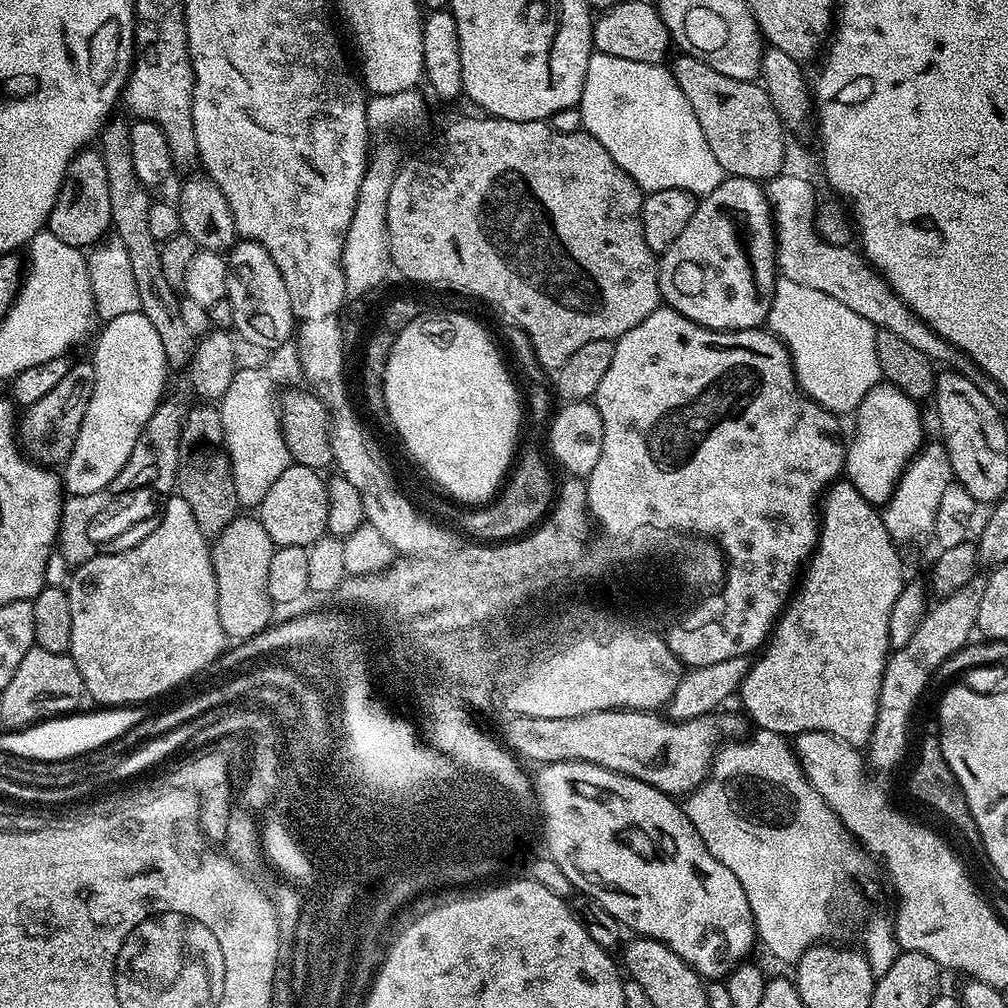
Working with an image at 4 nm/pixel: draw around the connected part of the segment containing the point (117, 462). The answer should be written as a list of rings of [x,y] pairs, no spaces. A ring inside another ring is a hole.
[[[137,311],[107,321],[95,337],[96,349],[90,356],[94,366],[94,386],[82,422],[76,428],[70,458],[62,465],[62,488],[65,493],[94,494],[126,466],[138,434],[150,422],[154,410],[165,399],[164,383],[170,369],[166,350],[150,326],[150,318]],[[104,327],[104,329],[102,329]]]

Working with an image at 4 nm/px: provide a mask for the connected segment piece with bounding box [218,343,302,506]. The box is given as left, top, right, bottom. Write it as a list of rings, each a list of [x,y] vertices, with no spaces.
[[[291,343],[275,349],[269,356],[272,357],[261,368],[241,367],[237,370],[232,376],[230,386],[226,386],[226,394],[218,401],[224,435],[222,448],[228,457],[228,464],[232,467],[236,498],[241,505],[259,505],[274,478],[278,478],[278,474],[282,474],[282,470],[286,470],[293,463],[284,435],[280,433],[276,387],[301,379],[300,359]]]

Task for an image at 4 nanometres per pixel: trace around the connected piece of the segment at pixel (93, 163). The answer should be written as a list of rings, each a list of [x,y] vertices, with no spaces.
[[[96,150],[79,152],[66,170],[64,185],[60,187],[54,210],[50,210],[48,215],[47,231],[52,232],[54,238],[62,238],[66,246],[88,250],[100,244],[111,227],[110,190],[104,158]]]

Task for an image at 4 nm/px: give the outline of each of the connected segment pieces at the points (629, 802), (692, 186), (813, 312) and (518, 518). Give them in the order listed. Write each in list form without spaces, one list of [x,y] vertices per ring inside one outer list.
[[[562,760],[545,764],[537,772],[540,773],[535,773],[534,776],[534,794],[542,798],[542,814],[548,815],[550,846],[546,852],[556,861],[558,870],[566,874],[566,878],[572,883],[577,893],[593,896],[602,907],[610,910],[610,914],[614,914],[614,918],[618,918],[621,926],[625,929],[633,928],[636,936],[649,936],[670,946],[670,950],[674,950],[674,954],[678,954],[682,962],[689,964],[699,976],[709,981],[716,982],[727,977],[736,965],[745,963],[751,957],[748,955],[752,952],[752,943],[755,945],[758,937],[756,923],[752,921],[750,902],[746,902],[742,885],[738,883],[738,878],[734,878],[734,874],[730,874],[730,870],[726,870],[726,866],[722,866],[722,862],[718,862],[718,858],[714,858],[714,854],[710,854],[710,850],[706,850],[706,842],[702,842],[698,830],[694,830],[690,818],[686,818],[683,807],[673,797],[638,778],[624,776],[620,772],[606,770],[602,766],[581,760]]]
[[[593,51],[586,66],[579,112],[583,131],[602,142],[606,154],[610,154],[645,193],[677,188],[703,198],[726,179],[722,166],[718,166],[718,158],[714,158],[710,146],[706,146],[702,126],[698,126],[698,118],[694,118],[694,110],[690,110],[686,94],[682,94],[664,64],[634,62],[630,58],[614,58]]]
[[[777,279],[766,328],[788,347],[800,391],[809,400],[818,401],[827,412],[851,413],[872,387],[881,383],[876,325],[842,306],[838,298],[822,294],[822,290],[802,286],[802,282]]]
[[[536,448],[526,449],[521,456],[519,453],[499,495],[483,506],[460,510],[464,512],[457,514],[457,526],[465,528],[472,535],[471,539],[476,542],[507,542],[537,527],[554,503],[552,472],[548,469],[549,461],[546,456],[545,460]]]

